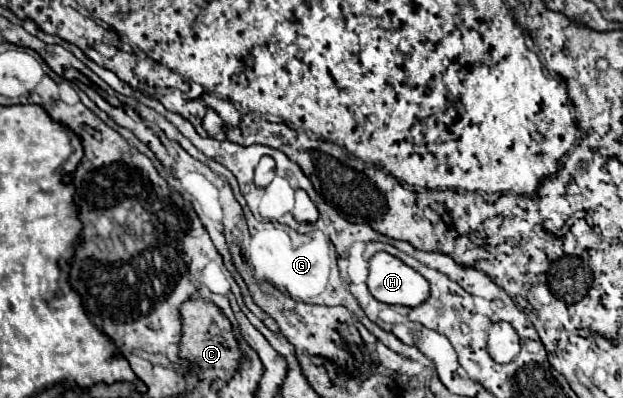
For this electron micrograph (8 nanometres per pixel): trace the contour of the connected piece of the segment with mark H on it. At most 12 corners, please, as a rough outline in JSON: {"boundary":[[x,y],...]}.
{"boundary":[[385,251],[369,259],[367,287],[387,305],[419,307],[423,275]]}

